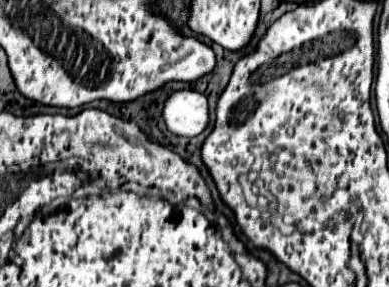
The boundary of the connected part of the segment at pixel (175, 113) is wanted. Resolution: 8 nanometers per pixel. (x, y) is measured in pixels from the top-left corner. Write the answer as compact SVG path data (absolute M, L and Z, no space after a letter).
M179 90L165 100L163 120L177 136L199 136L209 124L209 102L193 90Z

